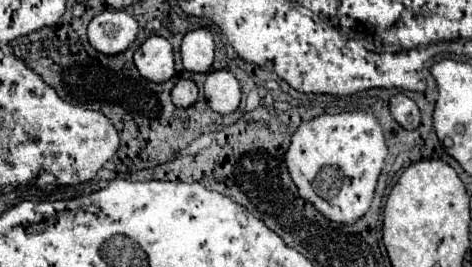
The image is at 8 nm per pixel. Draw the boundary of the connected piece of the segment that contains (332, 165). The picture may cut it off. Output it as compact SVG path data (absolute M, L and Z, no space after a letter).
M357 111L319 115L301 123L291 137L285 163L305 201L313 203L327 219L349 225L369 211L385 157L387 143L379 121L369 113Z

